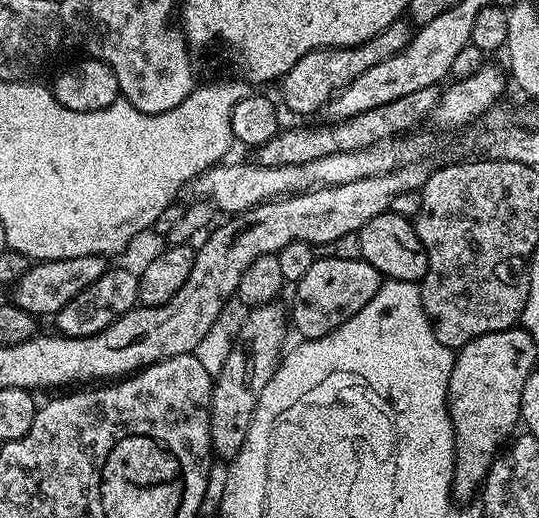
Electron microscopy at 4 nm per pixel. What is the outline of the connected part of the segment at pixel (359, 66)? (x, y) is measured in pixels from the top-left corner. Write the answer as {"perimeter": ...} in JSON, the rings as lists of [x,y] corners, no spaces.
{"perimeter":[[[400,19],[389,23],[385,31],[377,31],[373,39],[360,45],[309,51],[309,55],[297,59],[297,63],[293,63],[293,67],[289,67],[287,74],[278,82],[277,88],[283,96],[282,108],[287,108],[291,113],[315,113],[318,109],[319,112],[326,110],[327,104],[345,87],[349,87],[353,79],[365,75],[369,67],[377,67],[377,63],[385,63],[385,59],[397,55],[397,51],[407,46],[412,36],[412,26],[406,20]]]}

